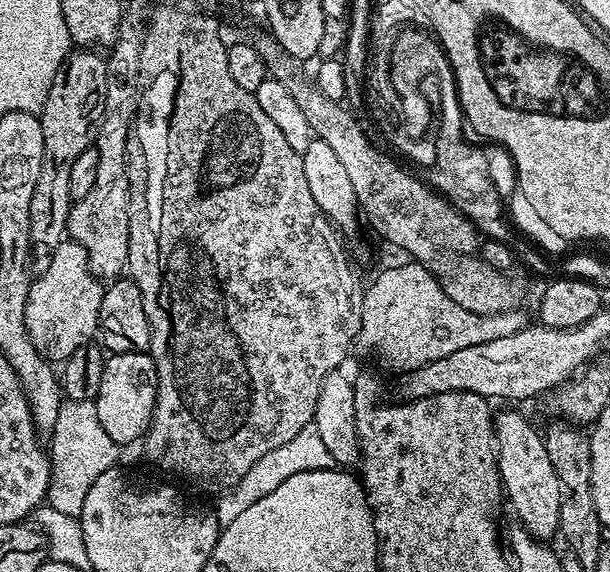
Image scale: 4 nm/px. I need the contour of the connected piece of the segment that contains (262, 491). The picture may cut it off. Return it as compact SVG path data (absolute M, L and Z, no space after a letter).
M310 424L307 428L303 428L303 432L297 433L292 440L287 440L287 444L279 444L279 448L271 448L271 452L267 452L267 456L255 460L255 464L251 464L247 476L243 476L243 480L239 480L239 484L224 491L216 499L216 502L218 501L217 506L215 505L217 522L221 527L231 524L231 520L236 520L246 508L251 508L251 504L263 500L263 496L275 492L275 488L279 488L279 484L283 484L283 480L289 479L290 476L299 476L299 472L311 472L312 470L332 470L334 466L331 452L327 452L323 439L319 437L319 428Z

